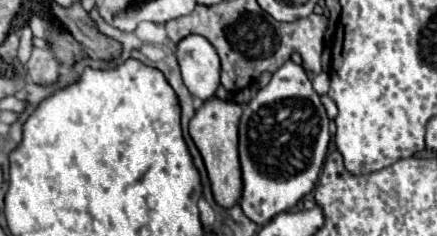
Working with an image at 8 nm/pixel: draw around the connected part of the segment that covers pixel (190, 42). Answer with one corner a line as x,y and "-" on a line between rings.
189,33
177,43
177,63
189,93
201,101
215,95
219,85
219,55
201,35

